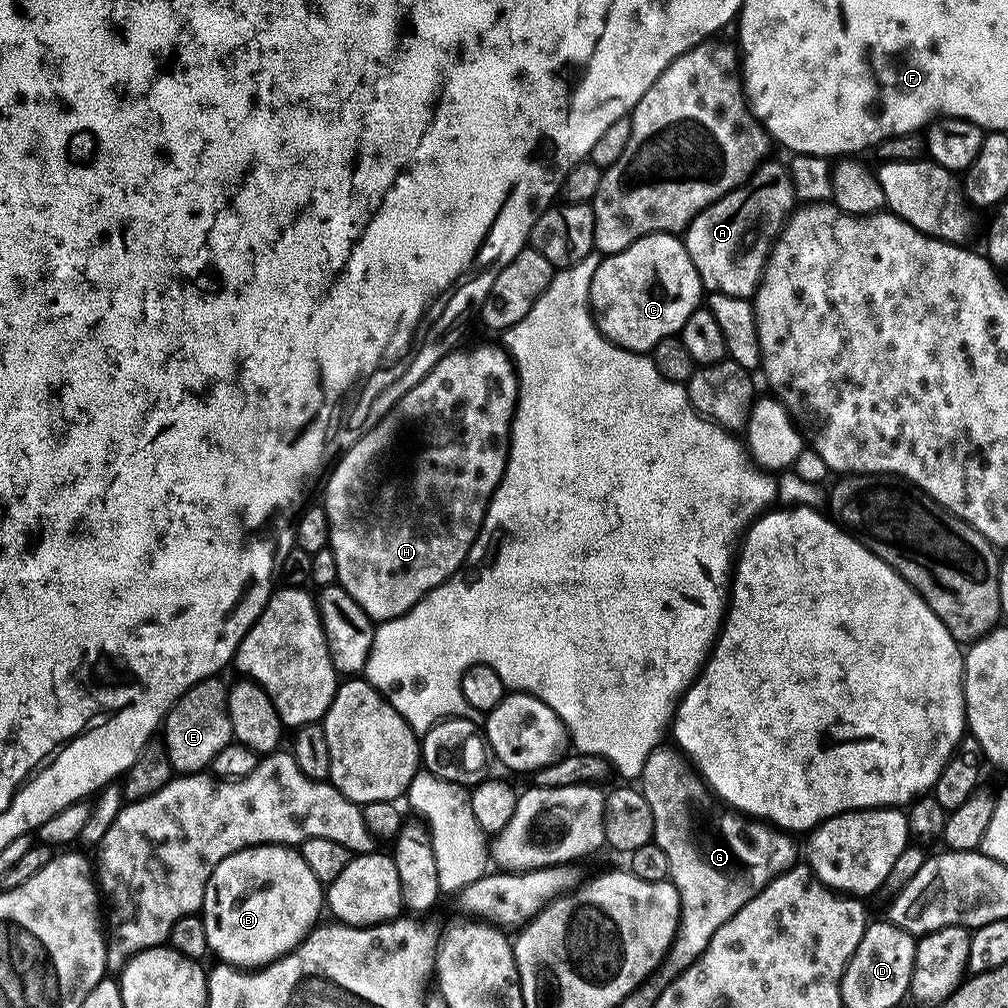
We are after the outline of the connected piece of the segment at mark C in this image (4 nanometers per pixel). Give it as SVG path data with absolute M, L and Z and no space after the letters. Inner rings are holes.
M655 232L639 236L624 252L601 259L598 270L594 270L588 302L600 333L609 342L648 354L662 338L679 334L686 326L686 318L701 307L705 292L683 239L671 232Z

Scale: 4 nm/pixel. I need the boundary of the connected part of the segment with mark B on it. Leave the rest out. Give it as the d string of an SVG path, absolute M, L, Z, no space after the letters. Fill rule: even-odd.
M259 844L256 848L243 848L230 854L230 858L222 858L222 862L214 866L214 874L210 874L202 909L208 951L213 957L217 956L217 961L231 964L233 968L255 970L273 964L304 941L317 927L320 911L323 913L325 908L325 889L295 847Z

